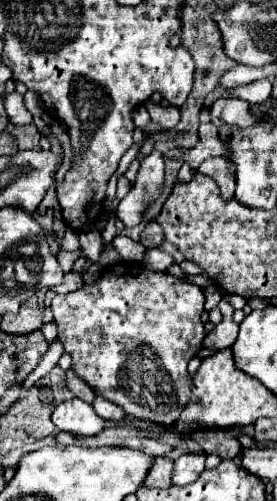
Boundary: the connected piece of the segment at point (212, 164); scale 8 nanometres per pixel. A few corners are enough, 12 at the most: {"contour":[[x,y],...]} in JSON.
{"contour":[[225,156],[207,158],[199,172],[211,176],[225,200],[235,194],[235,168]]}

